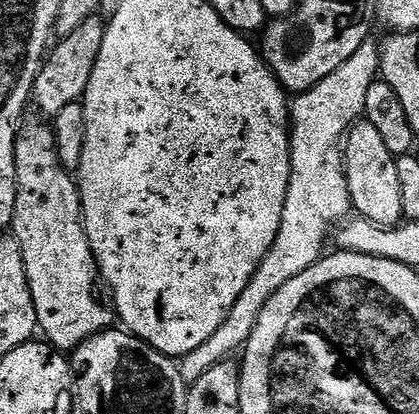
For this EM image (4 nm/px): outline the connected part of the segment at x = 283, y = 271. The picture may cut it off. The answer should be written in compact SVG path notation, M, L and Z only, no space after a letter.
M373 40L365 41L360 47L360 51L356 51L356 55L352 55L352 59L348 59L348 63L340 63L340 67L336 71L332 71L332 75L328 75L328 79L320 79L320 83L316 83L316 87L312 87L307 93L297 94L293 98L290 105L290 182L284 203L284 215L280 219L280 231L276 235L276 243L272 243L272 247L268 251L268 255L264 255L256 275L252 275L248 287L244 287L244 295L240 295L240 299L236 299L236 307L232 307L232 311L228 311L228 319L224 319L224 323L220 323L220 331L216 331L216 335L212 335L212 339L208 339L208 343L196 347L196 351L181 358L182 378L187 383L193 383L211 371L212 367L233 358L234 352L237 349L239 352L245 346L260 319L260 311L266 306L268 299L272 299L272 295L276 295L276 291L280 291L280 287L284 287L284 283L288 283L288 279L308 271L308 267L312 267L317 261L322 260L324 256L322 248L325 247L326 240L329 237L331 240L336 226L351 216L352 206L348 195L348 179L346 178L346 163L342 144L355 121L365 114L364 99L368 96L368 87L372 87L372 83L380 73L380 49L377 44L374 44Z

